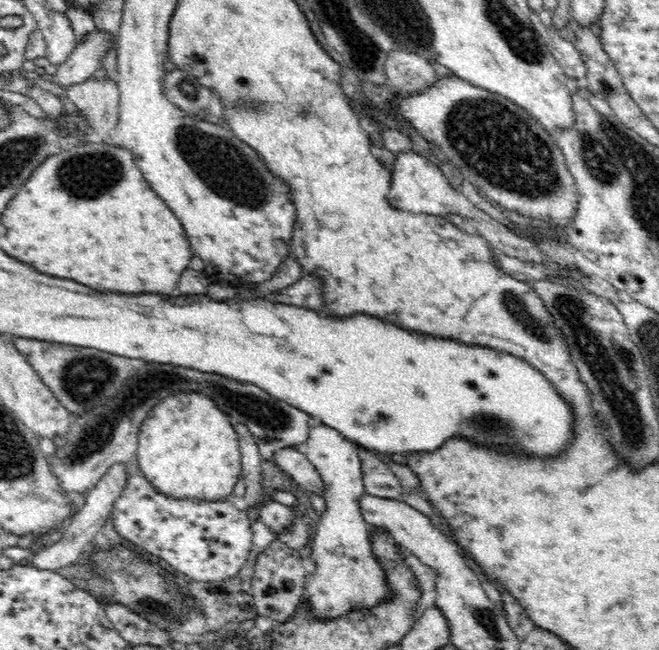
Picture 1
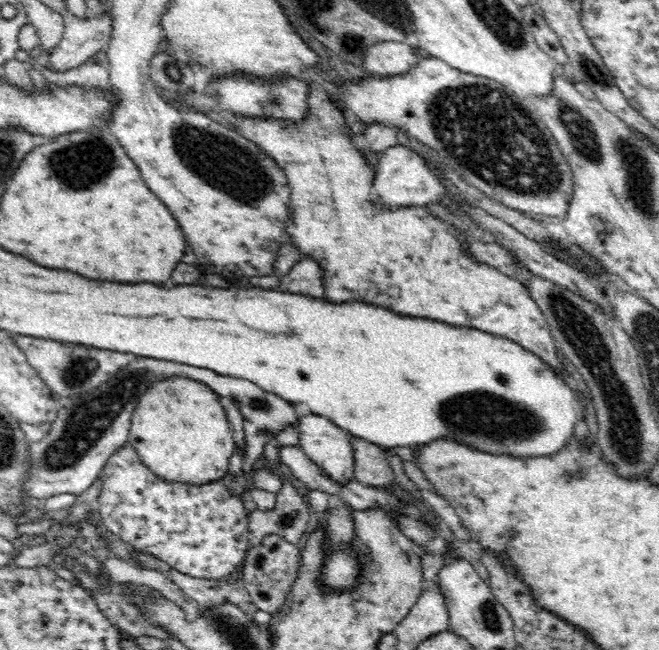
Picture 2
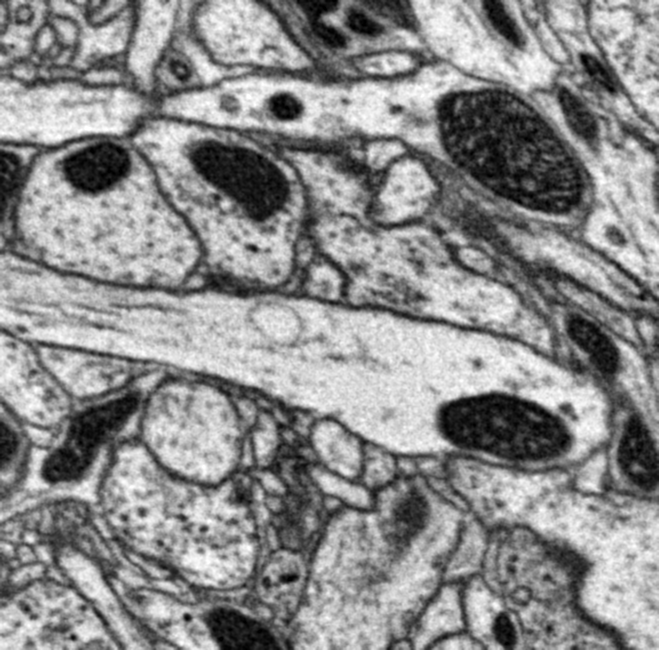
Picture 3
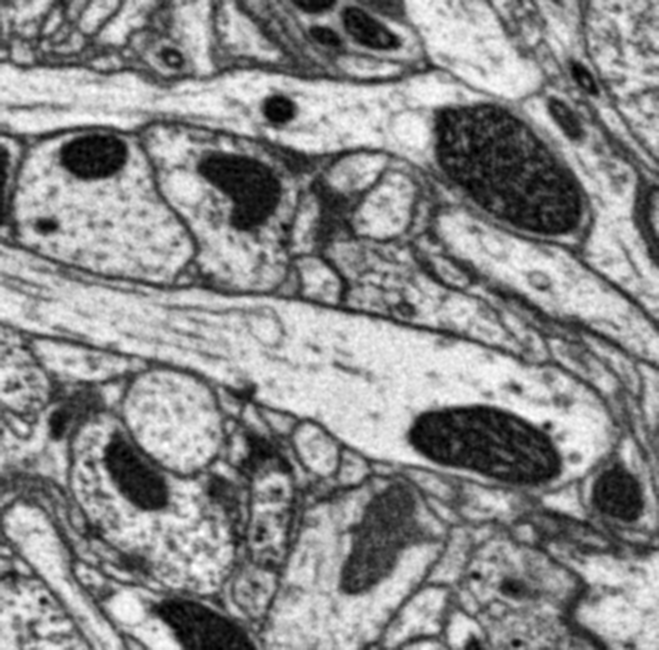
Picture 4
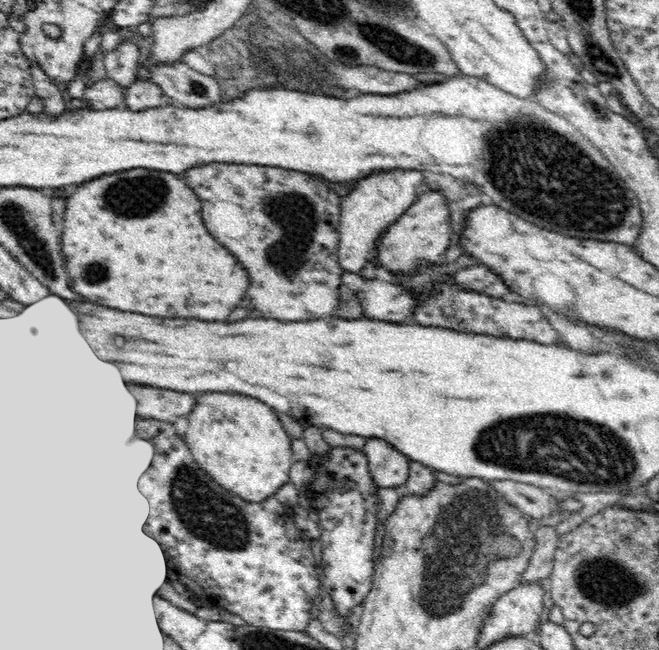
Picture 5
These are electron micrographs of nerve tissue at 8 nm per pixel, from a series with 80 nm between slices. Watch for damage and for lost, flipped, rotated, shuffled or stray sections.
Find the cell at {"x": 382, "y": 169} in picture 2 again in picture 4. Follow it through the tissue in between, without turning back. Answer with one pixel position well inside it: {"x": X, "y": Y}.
{"x": 387, "y": 212}

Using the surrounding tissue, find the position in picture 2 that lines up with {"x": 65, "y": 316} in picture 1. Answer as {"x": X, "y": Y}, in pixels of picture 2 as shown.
{"x": 45, "y": 302}

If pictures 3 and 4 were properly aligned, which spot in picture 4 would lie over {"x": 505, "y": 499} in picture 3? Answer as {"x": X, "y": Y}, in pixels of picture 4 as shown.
{"x": 470, "y": 504}

